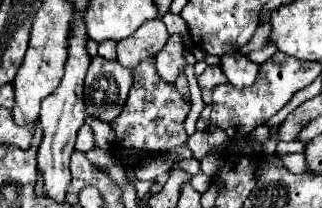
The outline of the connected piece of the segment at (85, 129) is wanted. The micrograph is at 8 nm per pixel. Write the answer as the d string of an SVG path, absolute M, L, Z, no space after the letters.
M83 124L79 134L77 134L77 142L75 142L75 148L81 150L81 152L89 152L91 148L95 148L95 136L93 136L93 130L89 124Z

